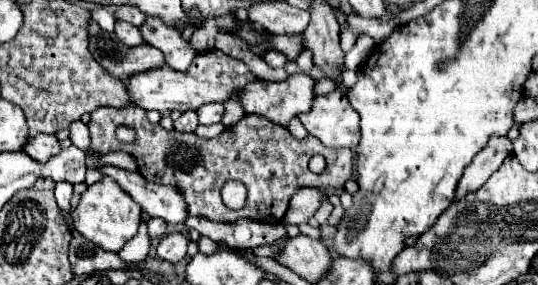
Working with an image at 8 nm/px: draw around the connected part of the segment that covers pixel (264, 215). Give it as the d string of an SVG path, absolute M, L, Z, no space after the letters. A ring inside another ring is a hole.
M132 105L132 107L122 107L122 109L100 107L98 111L92 113L92 119L90 119L88 127L90 127L90 137L92 137L94 151L100 151L100 153L126 151L126 153L130 153L138 163L138 173L146 181L160 183L160 185L176 185L178 189L184 191L184 197L186 197L186 203L188 203L188 213L196 215L196 217L206 217L210 221L234 223L240 217L250 217L250 219L262 221L262 223L280 223L286 215L286 209L290 205L292 195L300 189L316 189L324 195L342 195L344 193L344 183L348 179L352 179L352 175L354 175L354 153L350 149L328 149L314 135L306 135L304 139L296 139L296 137L290 135L290 131L286 127L276 125L268 119L264 121L264 125L252 125L252 123L246 123L246 121L248 119L244 119L240 125L228 127L222 135L218 135L214 139L202 139L196 133L166 131L160 125L152 125L146 119L146 111ZM120 123L132 125L136 129L136 143L134 145L120 143L114 137L114 131ZM312 155L324 155L324 159L328 161L328 167L324 169L324 173L314 175L308 169L308 161L310 161ZM228 179L238 179L248 189L248 205L242 211L232 211L222 203L220 189L222 189L224 181L228 181Z

